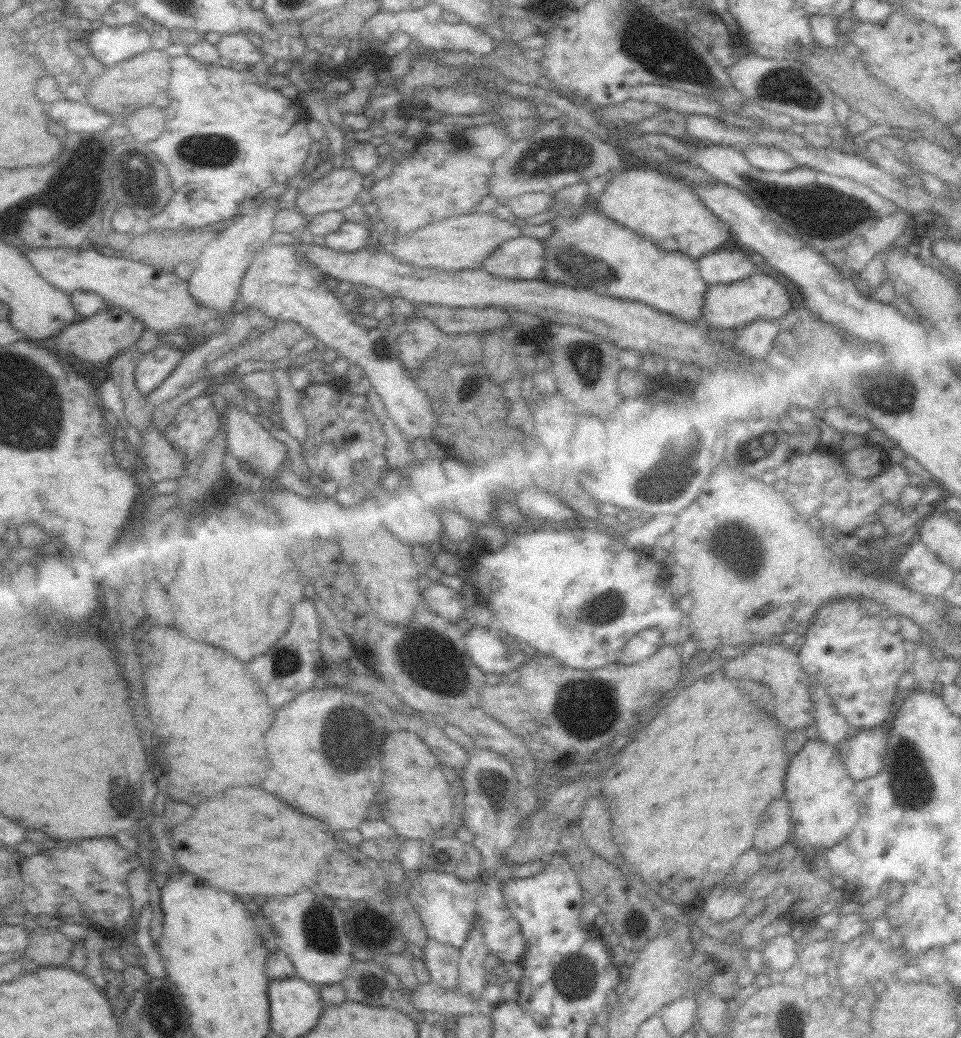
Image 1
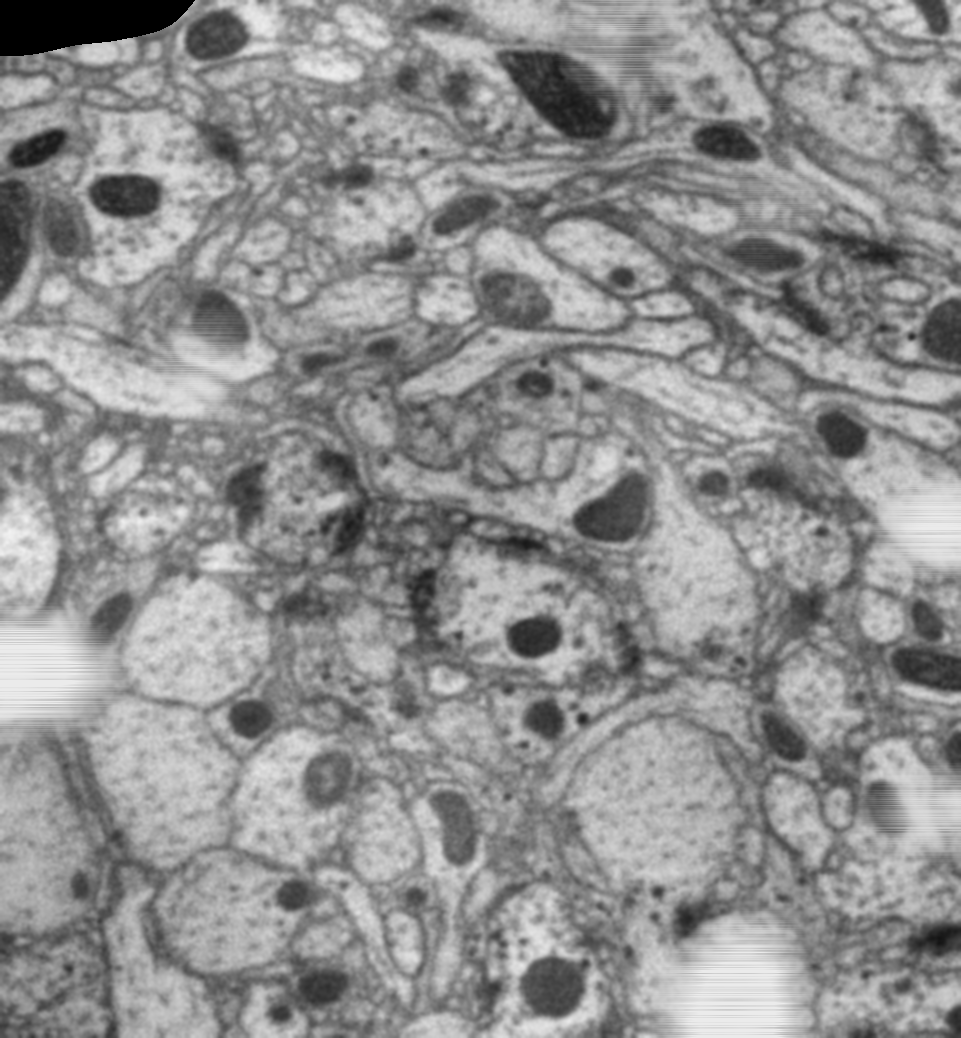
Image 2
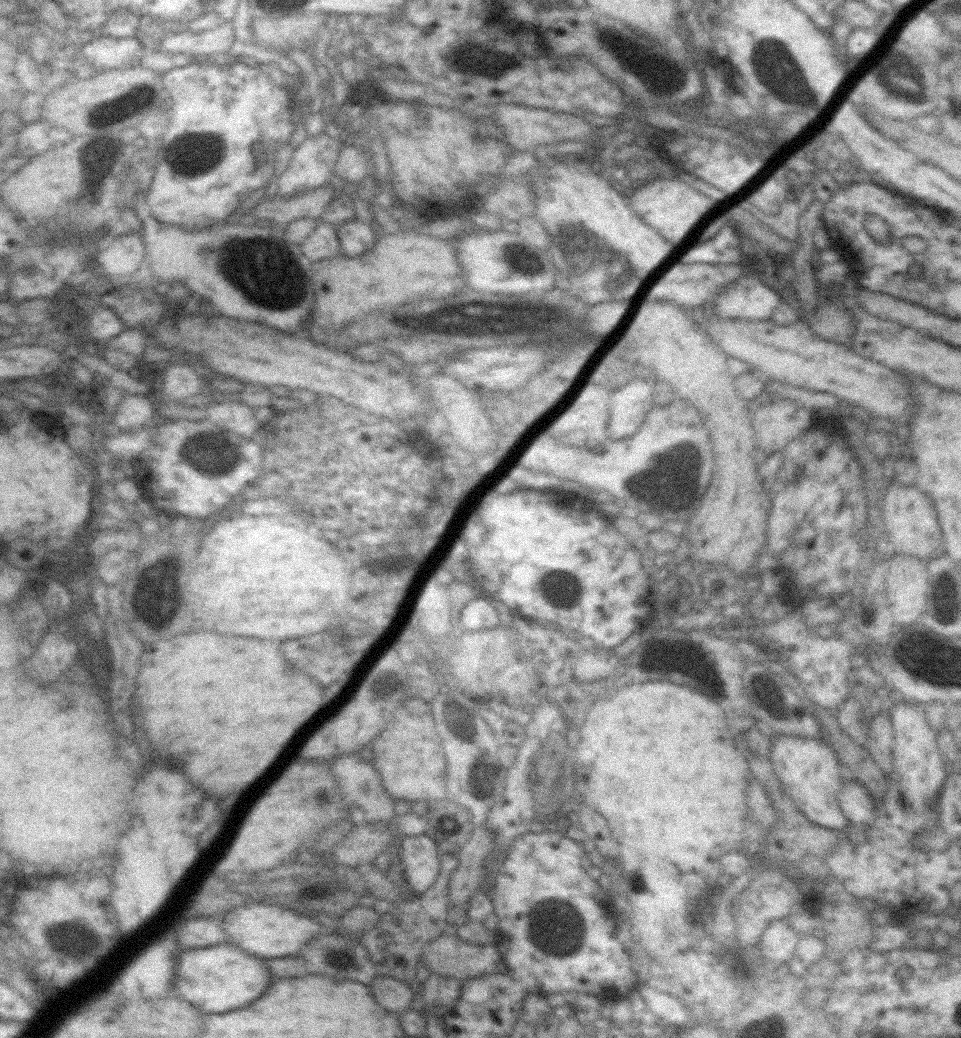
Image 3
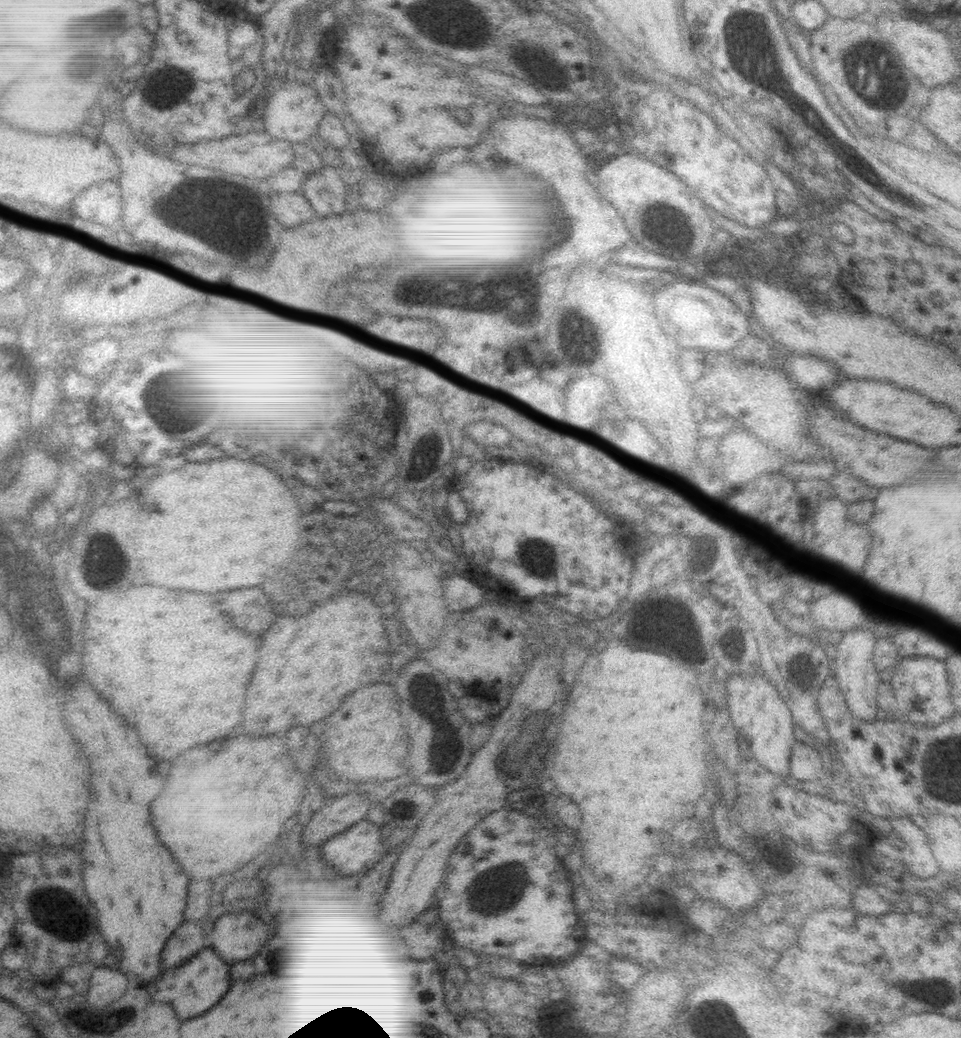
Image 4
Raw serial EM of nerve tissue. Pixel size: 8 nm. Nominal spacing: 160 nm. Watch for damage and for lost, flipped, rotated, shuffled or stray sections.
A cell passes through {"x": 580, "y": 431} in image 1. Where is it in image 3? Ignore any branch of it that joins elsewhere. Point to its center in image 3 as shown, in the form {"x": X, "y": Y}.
{"x": 632, "y": 404}

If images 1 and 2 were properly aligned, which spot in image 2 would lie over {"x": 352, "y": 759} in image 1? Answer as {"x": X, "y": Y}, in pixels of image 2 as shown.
{"x": 319, "y": 807}

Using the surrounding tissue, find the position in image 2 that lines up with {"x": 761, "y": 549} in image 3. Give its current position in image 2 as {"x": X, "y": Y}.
{"x": 728, "y": 588}

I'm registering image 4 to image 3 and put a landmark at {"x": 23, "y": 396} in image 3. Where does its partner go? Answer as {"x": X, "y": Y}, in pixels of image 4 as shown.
{"x": 9, "y": 317}

